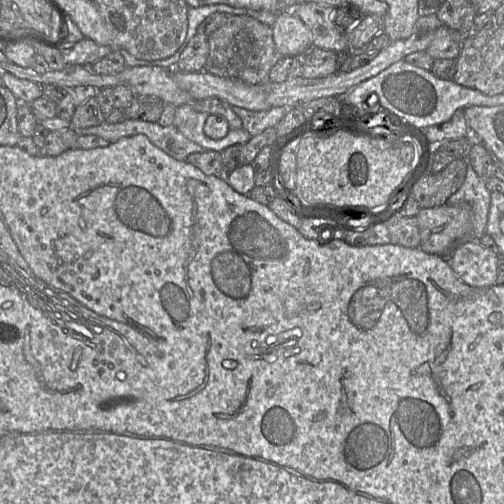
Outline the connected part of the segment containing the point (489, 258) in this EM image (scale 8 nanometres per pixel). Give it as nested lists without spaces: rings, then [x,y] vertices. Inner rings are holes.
[[[475,239],[458,243],[445,255],[458,278],[465,284],[483,288],[496,284],[499,255]]]

